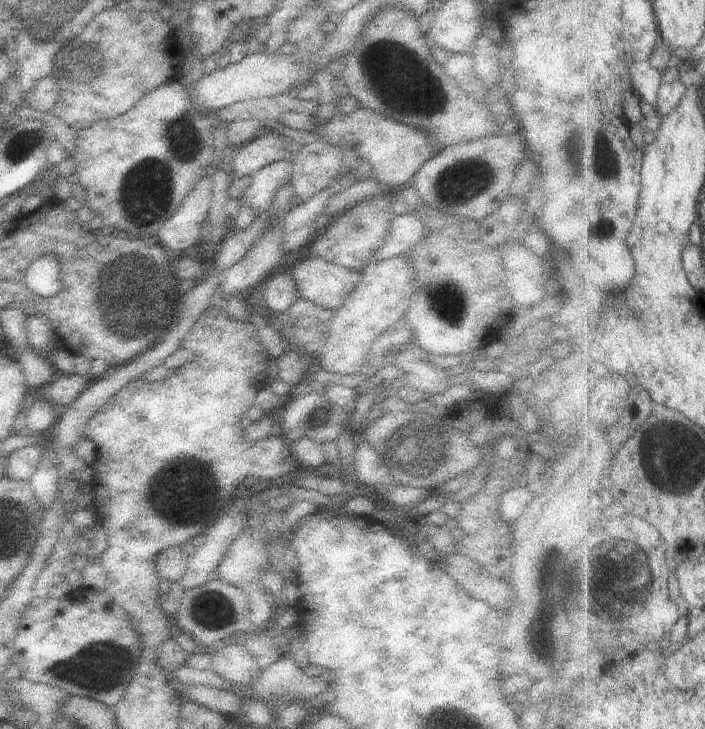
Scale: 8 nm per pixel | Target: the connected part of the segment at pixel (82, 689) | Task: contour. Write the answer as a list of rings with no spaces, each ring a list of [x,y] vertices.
[[[99,590],[87,594],[87,604],[69,596],[62,600],[51,597],[31,598],[20,615],[10,663],[19,668],[19,678],[29,683],[54,685],[67,695],[86,697],[114,708],[122,700],[130,684],[141,650],[142,640],[130,615],[118,603],[108,598],[104,590]]]

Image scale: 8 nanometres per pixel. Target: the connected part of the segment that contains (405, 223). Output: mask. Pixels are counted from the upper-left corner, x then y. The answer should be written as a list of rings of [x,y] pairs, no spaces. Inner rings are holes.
[[[407,212],[404,216],[395,215],[390,221],[387,242],[379,248],[377,254],[373,254],[371,260],[381,260],[381,258],[395,256],[399,252],[407,252],[425,234],[427,234],[427,228],[415,218],[413,213]]]

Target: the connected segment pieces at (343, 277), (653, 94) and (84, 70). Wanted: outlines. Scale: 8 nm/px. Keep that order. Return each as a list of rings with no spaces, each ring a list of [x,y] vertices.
[[[314,253],[301,260],[289,272],[297,288],[298,297],[326,310],[337,310],[355,288],[359,280],[357,271],[345,269],[321,258]]]
[[[650,60],[636,63],[630,71],[632,75],[632,84],[637,90],[637,96],[643,103],[651,106],[656,105],[658,93],[661,89],[661,74],[650,64]]]
[[[116,6],[99,12],[80,34],[77,34],[67,45],[64,45],[56,55],[54,68],[50,76],[58,81],[59,99],[51,114],[59,129],[74,133],[87,129],[91,122],[99,118],[113,118],[117,114],[127,112],[137,103],[143,94],[160,85],[176,82],[182,76],[182,46],[176,33],[161,18],[159,11],[135,11],[130,8],[122,12]]]

